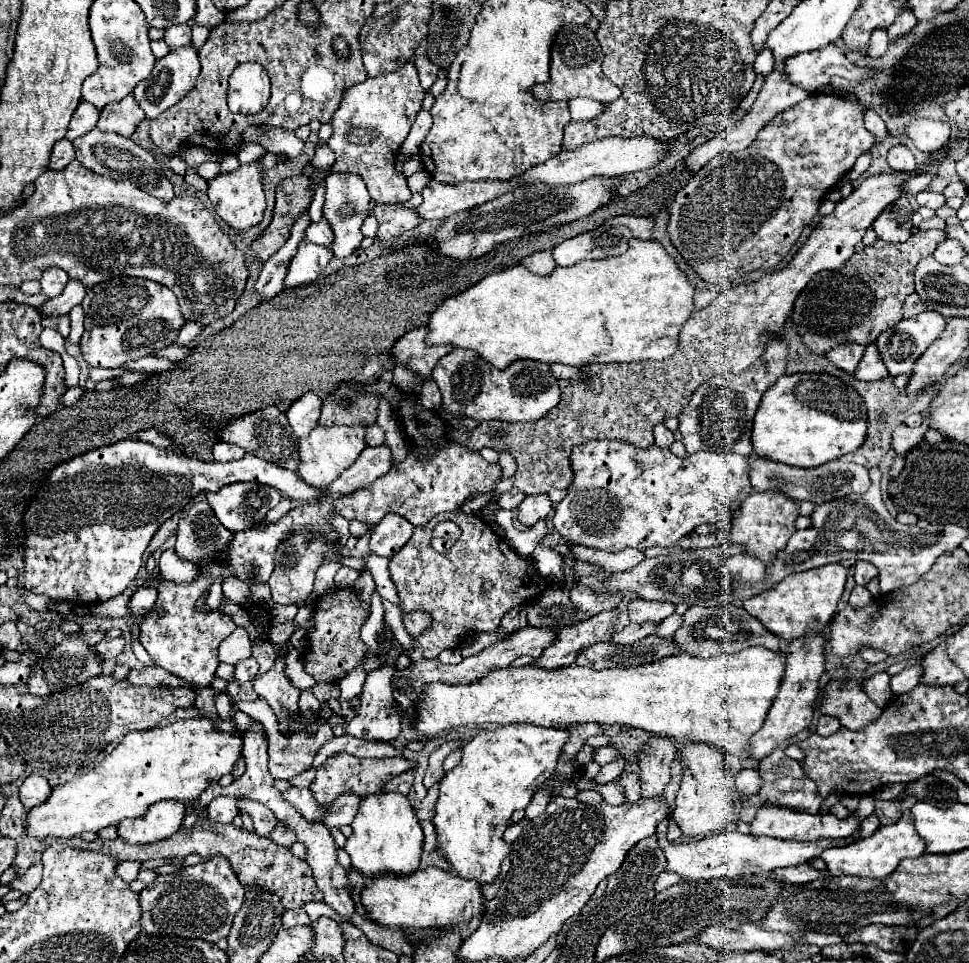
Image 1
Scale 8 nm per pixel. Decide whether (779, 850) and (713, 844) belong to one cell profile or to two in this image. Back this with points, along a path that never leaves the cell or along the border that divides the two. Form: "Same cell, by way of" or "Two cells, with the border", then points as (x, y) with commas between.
Same cell, by way of (746, 851)

